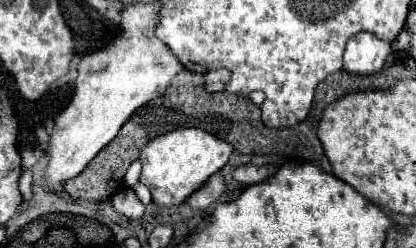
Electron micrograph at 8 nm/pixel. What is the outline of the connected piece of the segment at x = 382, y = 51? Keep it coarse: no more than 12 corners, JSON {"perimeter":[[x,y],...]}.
{"perimeter":[[373,33],[347,43],[343,69],[357,75],[381,71],[391,43]]}

